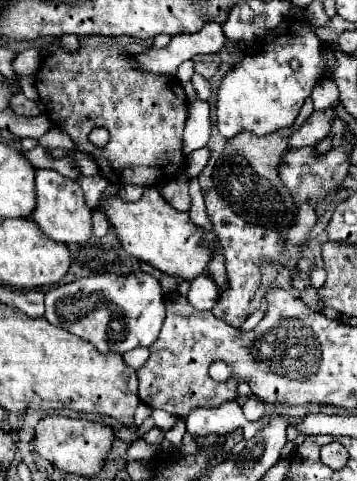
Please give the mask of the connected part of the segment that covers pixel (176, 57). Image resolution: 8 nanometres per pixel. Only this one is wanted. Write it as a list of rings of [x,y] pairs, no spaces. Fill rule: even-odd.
[[[208,22],[196,34],[174,36],[166,48],[150,48],[144,54],[134,54],[134,60],[142,72],[174,76],[184,60],[192,60],[196,54],[218,52],[226,46],[226,42],[228,40],[222,32],[222,26]]]

